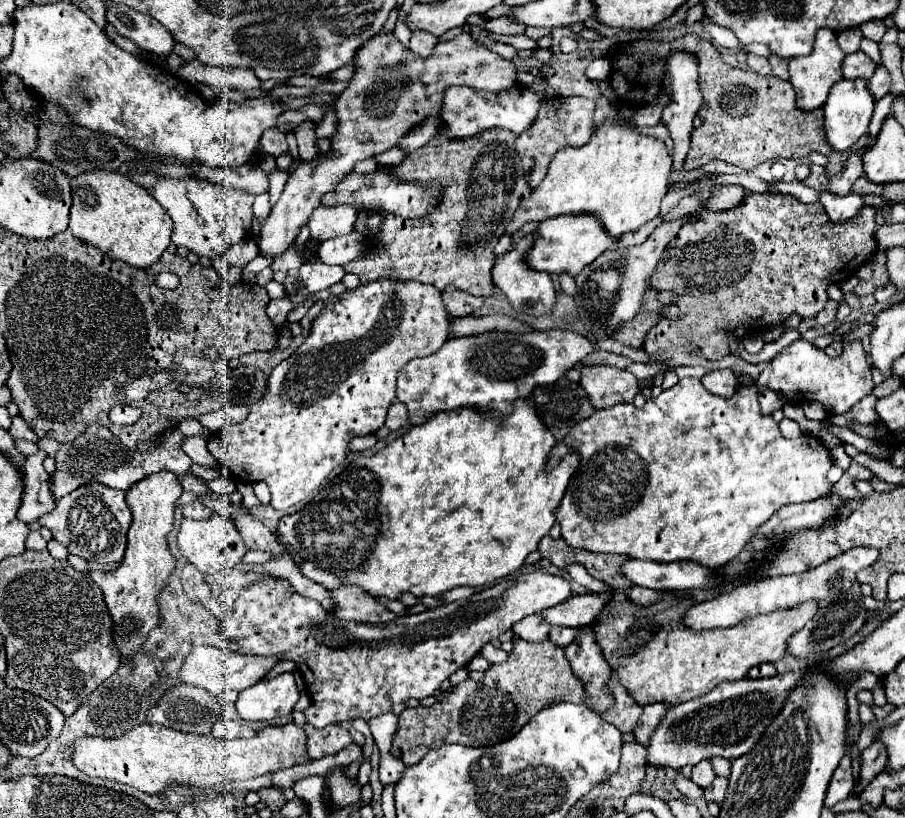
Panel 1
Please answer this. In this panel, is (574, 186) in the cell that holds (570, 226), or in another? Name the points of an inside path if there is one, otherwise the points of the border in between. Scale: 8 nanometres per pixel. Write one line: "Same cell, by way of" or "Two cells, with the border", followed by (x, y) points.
Two cells, with the border (543, 221), (558, 216), (578, 216), (583, 213), (590, 213), (590, 216), (598, 216), (599, 219)

